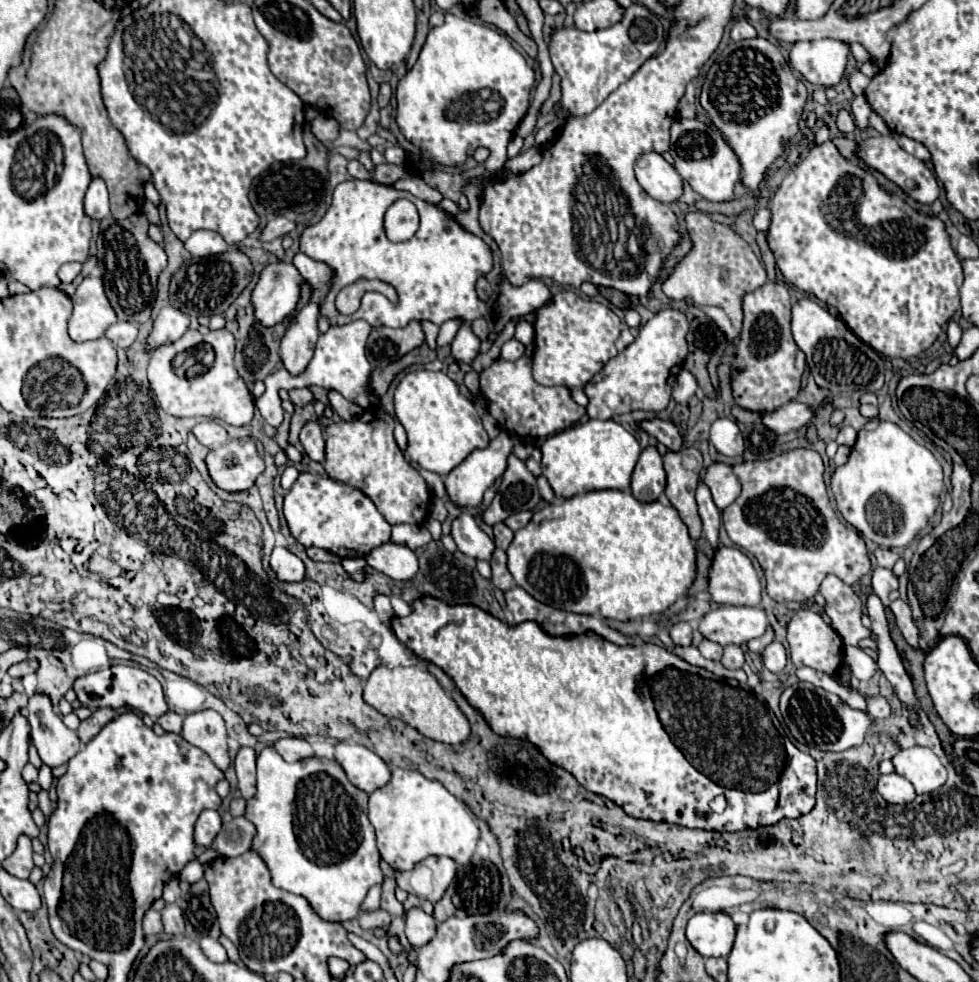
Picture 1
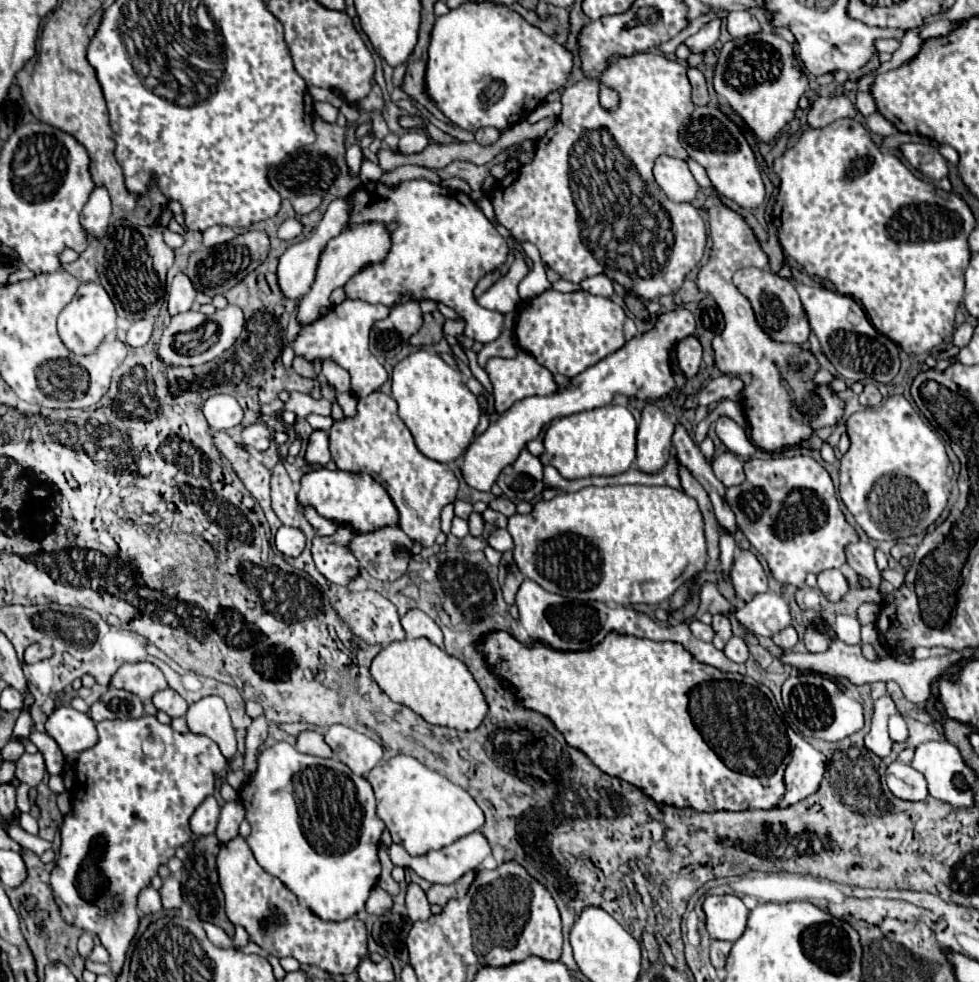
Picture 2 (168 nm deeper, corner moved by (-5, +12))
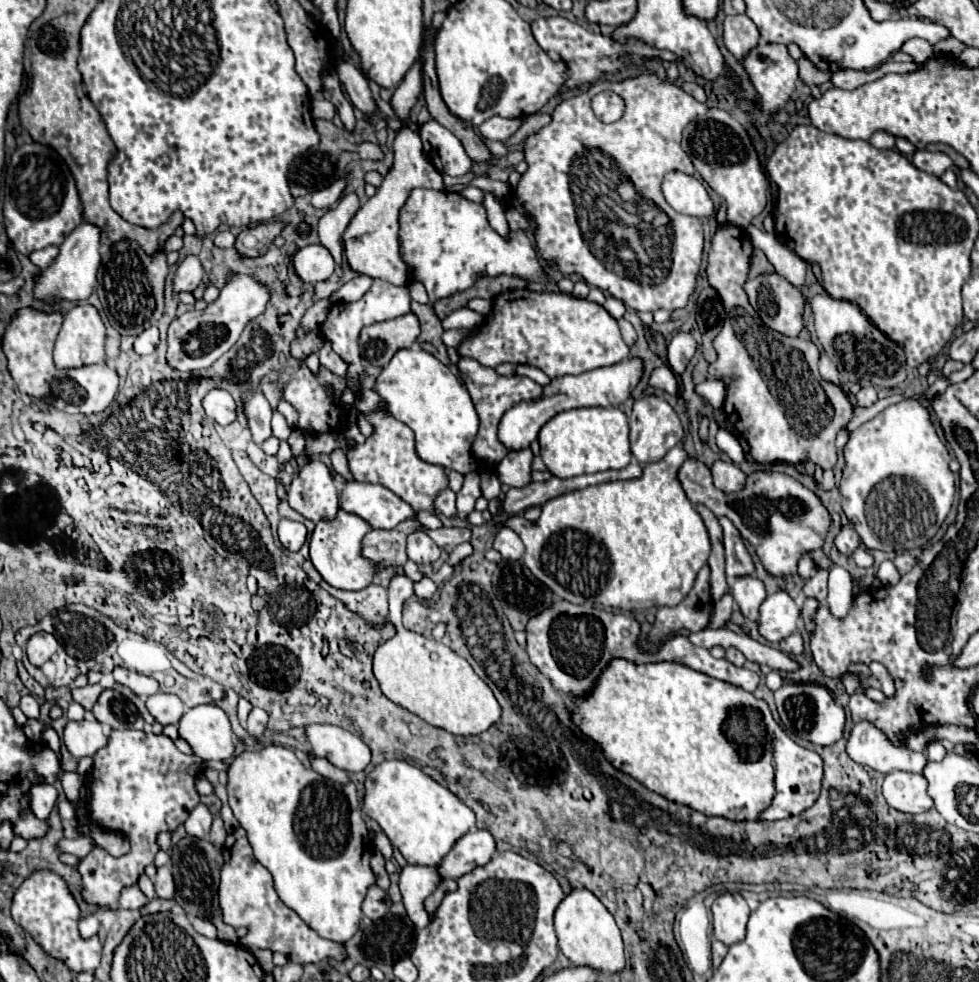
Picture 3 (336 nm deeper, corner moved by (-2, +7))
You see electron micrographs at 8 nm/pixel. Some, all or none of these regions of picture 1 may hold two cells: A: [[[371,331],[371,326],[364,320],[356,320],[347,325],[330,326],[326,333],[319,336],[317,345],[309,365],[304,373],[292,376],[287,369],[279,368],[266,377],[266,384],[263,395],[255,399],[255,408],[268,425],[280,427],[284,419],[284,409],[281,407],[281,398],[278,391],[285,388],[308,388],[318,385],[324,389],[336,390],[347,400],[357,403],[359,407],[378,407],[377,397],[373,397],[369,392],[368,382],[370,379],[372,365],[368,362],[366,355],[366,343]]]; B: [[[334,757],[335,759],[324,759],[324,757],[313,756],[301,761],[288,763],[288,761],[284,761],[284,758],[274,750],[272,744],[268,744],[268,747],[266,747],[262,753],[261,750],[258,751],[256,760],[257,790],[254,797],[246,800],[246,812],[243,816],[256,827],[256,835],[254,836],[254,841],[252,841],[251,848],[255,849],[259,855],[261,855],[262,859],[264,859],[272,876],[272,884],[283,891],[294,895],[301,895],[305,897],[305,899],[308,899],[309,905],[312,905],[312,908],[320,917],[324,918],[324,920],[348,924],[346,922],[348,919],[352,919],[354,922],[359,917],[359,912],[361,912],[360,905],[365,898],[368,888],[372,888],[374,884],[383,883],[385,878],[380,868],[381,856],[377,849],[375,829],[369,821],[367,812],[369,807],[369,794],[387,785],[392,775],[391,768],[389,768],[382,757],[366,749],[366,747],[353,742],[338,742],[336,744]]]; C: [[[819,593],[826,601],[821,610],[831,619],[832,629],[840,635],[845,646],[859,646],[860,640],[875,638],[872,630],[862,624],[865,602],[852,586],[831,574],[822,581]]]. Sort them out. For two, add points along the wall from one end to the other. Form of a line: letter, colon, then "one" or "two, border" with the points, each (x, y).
A: one
B: two, border (334, 760), (339, 764), (347, 778), (368, 794)
C: one

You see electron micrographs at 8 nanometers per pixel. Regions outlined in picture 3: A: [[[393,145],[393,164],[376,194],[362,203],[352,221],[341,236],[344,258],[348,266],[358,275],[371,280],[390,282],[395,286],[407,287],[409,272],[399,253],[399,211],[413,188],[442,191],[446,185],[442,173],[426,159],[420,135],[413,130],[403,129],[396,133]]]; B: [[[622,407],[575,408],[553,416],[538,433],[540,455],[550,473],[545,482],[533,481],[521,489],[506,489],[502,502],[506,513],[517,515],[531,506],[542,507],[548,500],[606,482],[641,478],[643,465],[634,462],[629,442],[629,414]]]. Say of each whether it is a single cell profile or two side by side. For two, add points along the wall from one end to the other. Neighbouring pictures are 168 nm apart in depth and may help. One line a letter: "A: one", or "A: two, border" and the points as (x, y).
A: one
B: two, border (633, 462), (620, 469), (605, 469), (572, 477), (563, 478), (553, 474), (550, 475)

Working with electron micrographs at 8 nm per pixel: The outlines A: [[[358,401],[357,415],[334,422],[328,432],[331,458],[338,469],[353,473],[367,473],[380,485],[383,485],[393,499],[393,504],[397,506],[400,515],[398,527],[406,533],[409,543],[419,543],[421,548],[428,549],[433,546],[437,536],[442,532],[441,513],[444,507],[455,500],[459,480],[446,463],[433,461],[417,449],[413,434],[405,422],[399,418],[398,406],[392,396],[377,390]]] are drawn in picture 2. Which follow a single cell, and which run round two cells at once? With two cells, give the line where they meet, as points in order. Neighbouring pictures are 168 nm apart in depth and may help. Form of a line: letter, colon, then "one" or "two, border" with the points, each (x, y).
A: one

